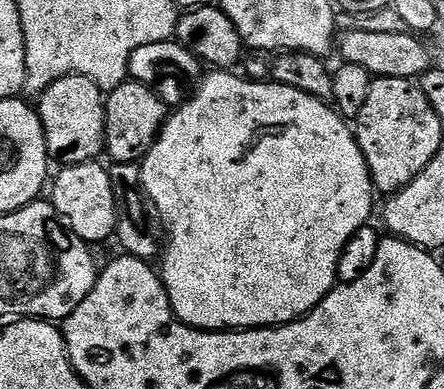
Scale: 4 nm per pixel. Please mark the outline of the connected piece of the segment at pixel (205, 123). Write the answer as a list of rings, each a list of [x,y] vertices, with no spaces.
[[[215,69],[215,70],[212,70],[212,71],[211,71],[211,72],[210,72],[210,74],[211,74],[211,76],[209,76],[209,77],[208,77],[208,79],[207,79],[207,76],[206,76],[206,78],[204,78],[204,79],[203,79],[203,80],[202,80],[202,82],[200,82],[200,84],[199,84],[199,86],[198,86],[198,87],[196,87],[196,89],[195,89],[195,94],[194,94],[194,95],[192,95],[192,96],[191,96],[191,98],[190,98],[190,99],[188,99],[188,100],[187,100],[187,102],[186,102],[186,103],[184,103],[184,104],[183,104],[183,106],[181,106],[181,107],[177,107],[177,108],[174,108],[174,110],[172,110],[172,111],[171,111],[171,112],[170,112],[170,114],[168,114],[168,116],[167,116],[167,121],[166,121],[166,123],[164,123],[164,124],[163,124],[163,127],[162,127],[162,128],[161,128],[161,130],[159,130],[159,136],[157,136],[157,138],[156,138],[156,139],[155,139],[155,144],[154,144],[154,145],[153,145],[153,146],[152,146],[152,147],[151,147],[151,148],[150,148],[150,149],[148,149],[148,151],[147,151],[147,153],[146,153],[146,155],[144,155],[144,156],[142,156],[142,159],[141,159],[141,170],[142,170],[142,172],[143,172],[143,191],[144,191],[144,193],[146,193],[146,194],[147,194],[147,197],[148,197],[148,200],[149,200],[149,202],[150,202],[150,204],[151,204],[151,206],[152,206],[152,207],[154,207],[154,209],[155,209],[155,214],[156,214],[156,215],[158,215],[158,216],[159,216],[159,222],[160,222],[160,224],[161,224],[161,231],[162,231],[162,234],[163,234],[163,235],[164,235],[164,236],[165,236],[165,242],[164,242],[164,243],[163,243],[163,244],[162,244],[162,247],[161,247],[161,264],[162,264],[162,263],[163,263],[163,267],[162,267],[162,266],[161,266],[161,278],[162,278],[162,280],[163,280],[163,287],[164,287],[164,288],[165,288],[165,290],[166,290],[166,291],[167,291],[167,296],[168,296],[168,297],[169,297],[169,301],[170,301],[170,302],[171,302],[171,308],[172,308],[172,309],[173,309],[173,313],[174,313],[174,314],[175,314],[175,315],[176,315],[176,316],[177,316],[177,317],[178,317],[178,319],[179,319],[179,320],[180,320],[180,321],[181,321],[181,322],[182,322],[182,323],[183,323],[183,324],[185,324],[185,325],[186,325],[186,326],[187,326],[187,327],[195,327],[195,328],[196,328],[196,329],[198,329],[198,331],[233,331],[233,330],[236,330],[236,329],[262,329],[262,328],[265,328],[265,327],[281,327],[281,326],[283,326],[283,324],[284,324],[284,323],[294,323],[294,322],[295,322],[295,320],[297,320],[297,319],[301,319],[301,318],[304,318],[304,317],[306,317],[306,316],[307,316],[307,314],[308,314],[308,313],[309,313],[309,312],[311,312],[311,310],[313,310],[313,308],[315,308],[315,306],[316,306],[316,305],[318,305],[318,304],[319,304],[319,302],[321,302],[321,301],[322,301],[322,300],[323,300],[323,299],[324,299],[324,298],[325,298],[325,296],[327,296],[327,295],[328,295],[328,293],[329,293],[329,292],[331,292],[331,291],[332,291],[332,289],[333,289],[333,288],[335,288],[335,287],[336,287],[336,285],[337,285],[337,280],[338,280],[338,279],[339,279],[339,278],[340,278],[340,276],[339,276],[339,277],[338,277],[338,275],[339,275],[339,262],[341,262],[341,261],[342,261],[342,259],[343,259],[343,250],[345,250],[345,249],[346,249],[346,247],[347,247],[347,246],[349,246],[349,245],[350,245],[350,243],[351,243],[351,238],[353,238],[353,237],[354,237],[354,235],[355,235],[355,234],[357,234],[357,233],[358,233],[358,231],[359,231],[359,230],[361,230],[361,229],[362,229],[362,227],[363,227],[363,226],[365,226],[365,225],[366,225],[366,223],[367,223],[367,222],[369,222],[369,221],[370,221],[370,219],[371,219],[371,210],[373,210],[373,209],[374,209],[374,207],[375,207],[375,198],[377,198],[377,195],[376,195],[376,189],[375,189],[375,184],[374,184],[374,183],[372,183],[372,181],[371,181],[371,174],[370,174],[370,173],[369,173],[369,165],[368,165],[368,164],[367,164],[367,162],[366,162],[366,161],[365,161],[365,157],[364,157],[364,156],[363,156],[363,154],[362,154],[362,153],[361,153],[361,149],[360,149],[360,148],[359,148],[359,142],[358,142],[358,141],[357,141],[357,140],[355,140],[355,132],[354,132],[354,130],[352,130],[352,128],[351,128],[351,127],[350,127],[350,126],[349,126],[349,123],[348,123],[348,120],[346,120],[346,119],[344,119],[344,118],[343,118],[343,116],[342,116],[342,115],[340,115],[340,114],[339,114],[339,112],[338,112],[338,111],[336,111],[336,110],[335,110],[335,108],[334,108],[334,106],[332,106],[332,104],[331,104],[331,103],[322,103],[322,101],[321,101],[321,100],[320,100],[320,99],[318,99],[318,98],[317,98],[317,97],[313,97],[313,96],[312,96],[312,95],[310,95],[310,94],[309,94],[309,93],[301,93],[301,89],[293,89],[293,88],[292,88],[292,87],[286,87],[286,86],[285,86],[285,85],[281,85],[281,84],[280,84],[280,83],[276,83],[276,82],[274,82],[274,81],[266,81],[266,82],[267,82],[267,83],[250,83],[250,81],[249,81],[249,80],[247,80],[247,79],[242,79],[242,77],[241,77],[241,76],[239,76],[239,75],[235,75],[235,74],[239,74],[239,73],[232,73],[232,72],[231,72],[231,71],[230,71],[230,70],[227,70],[227,69]]]

